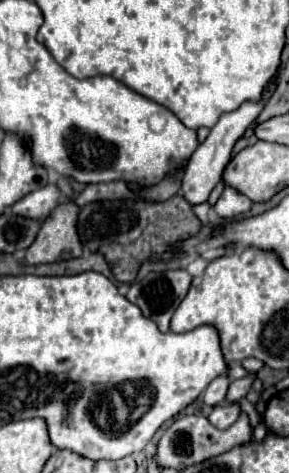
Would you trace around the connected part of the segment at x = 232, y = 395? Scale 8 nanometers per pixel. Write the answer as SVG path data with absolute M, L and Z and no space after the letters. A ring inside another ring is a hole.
M251 373L249 377L243 377L243 379L233 379L231 381L231 385L229 385L229 389L227 389L227 401L241 401L247 393L249 393L249 389L251 389L251 383L253 383L253 379L255 379L255 373Z

